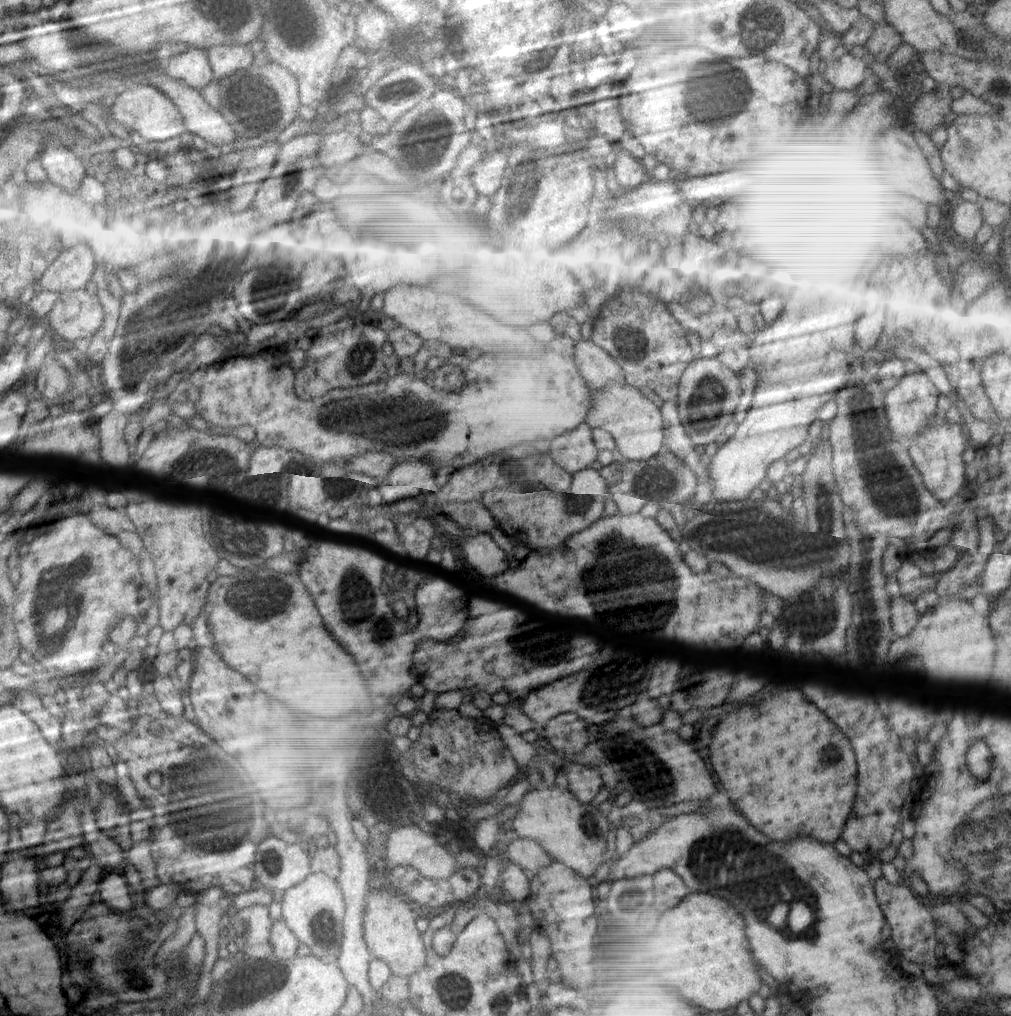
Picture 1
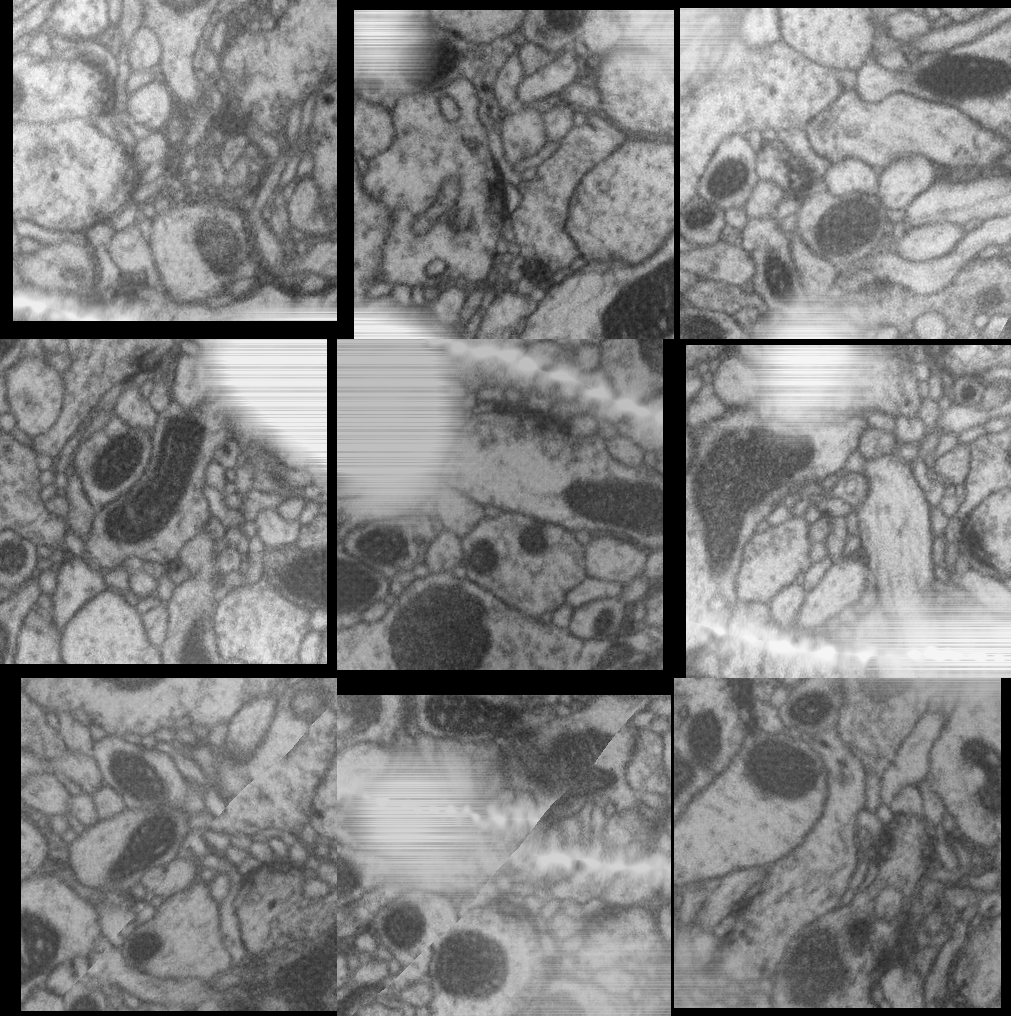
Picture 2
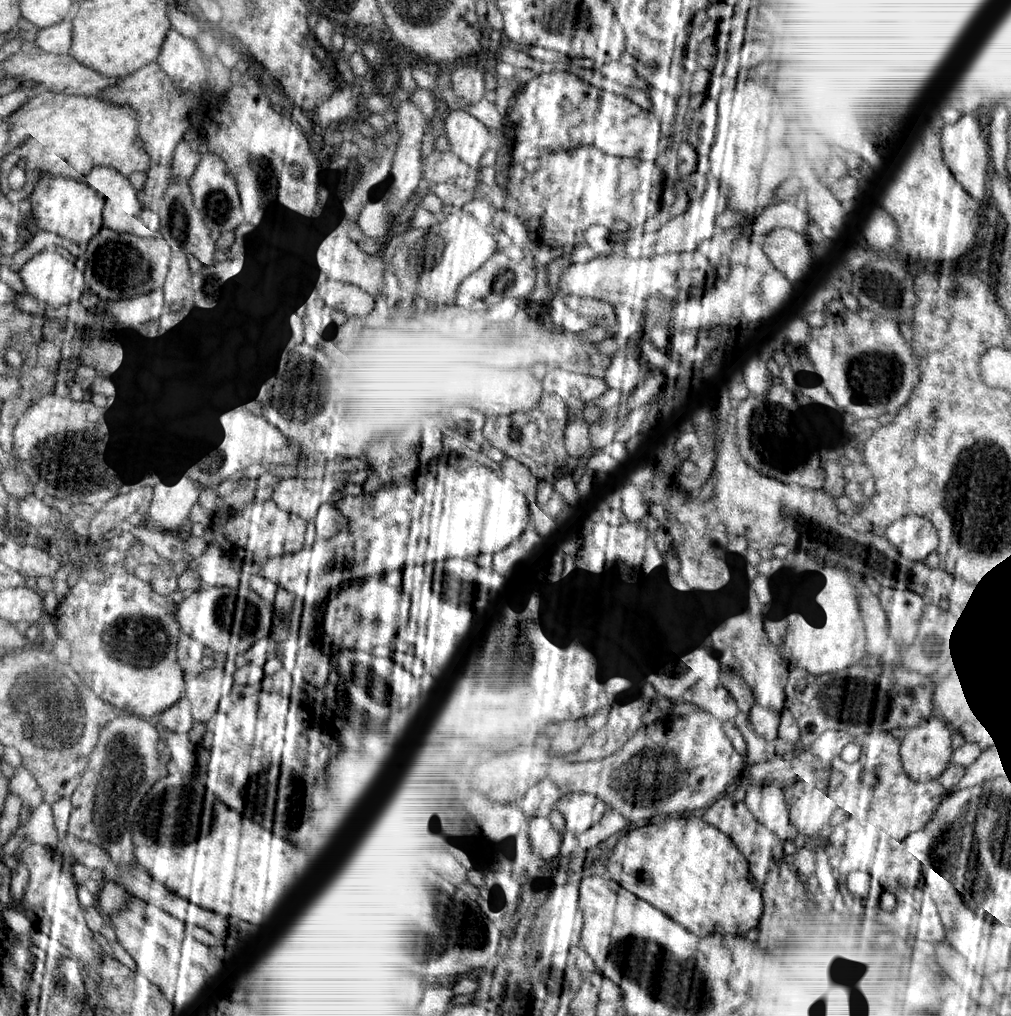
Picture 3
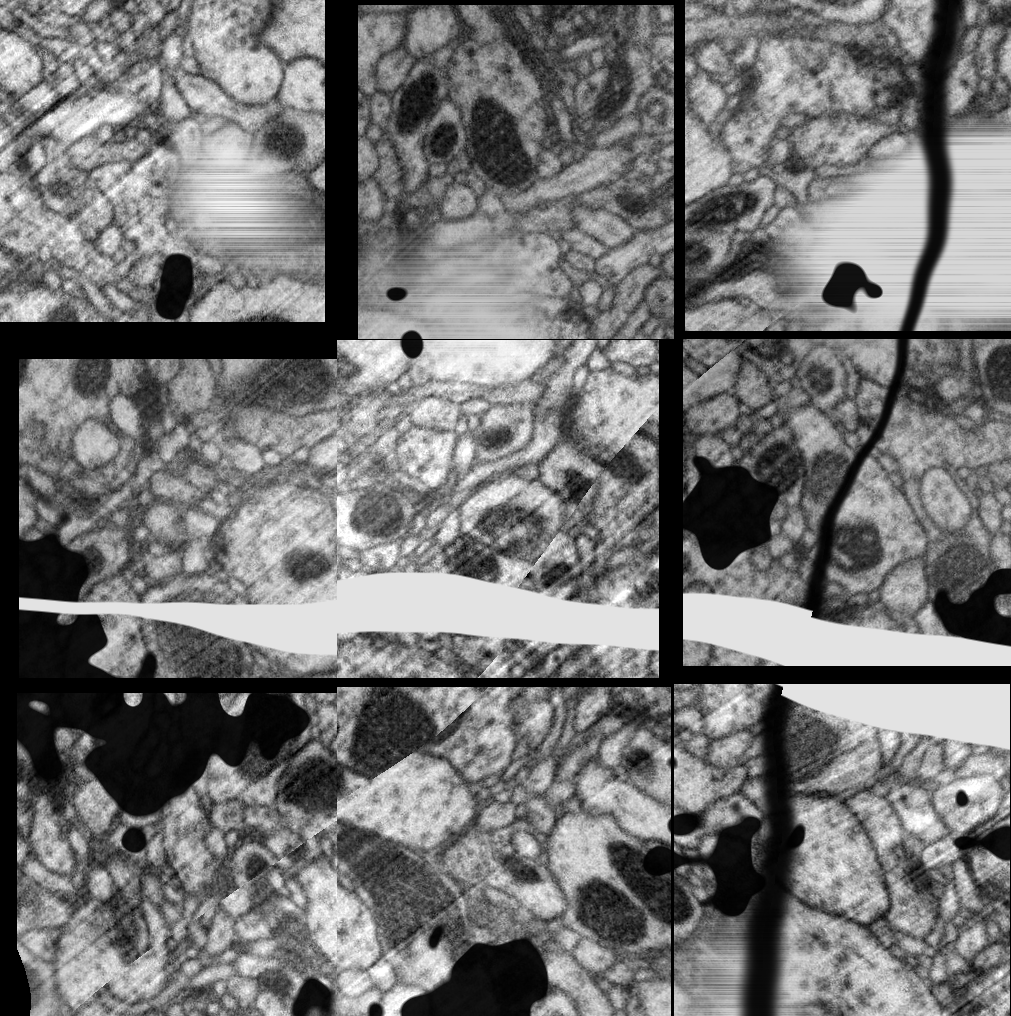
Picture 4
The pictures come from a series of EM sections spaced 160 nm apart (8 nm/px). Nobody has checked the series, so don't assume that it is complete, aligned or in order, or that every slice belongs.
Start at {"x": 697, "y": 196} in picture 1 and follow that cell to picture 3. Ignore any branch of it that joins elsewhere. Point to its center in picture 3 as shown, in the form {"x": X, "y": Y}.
{"x": 683, "y": 233}

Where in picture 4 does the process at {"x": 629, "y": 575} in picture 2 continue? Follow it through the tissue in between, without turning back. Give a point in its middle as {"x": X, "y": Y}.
{"x": 521, "y": 519}

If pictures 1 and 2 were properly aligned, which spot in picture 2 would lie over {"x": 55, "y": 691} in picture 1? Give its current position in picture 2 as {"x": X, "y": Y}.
{"x": 987, "y": 878}

